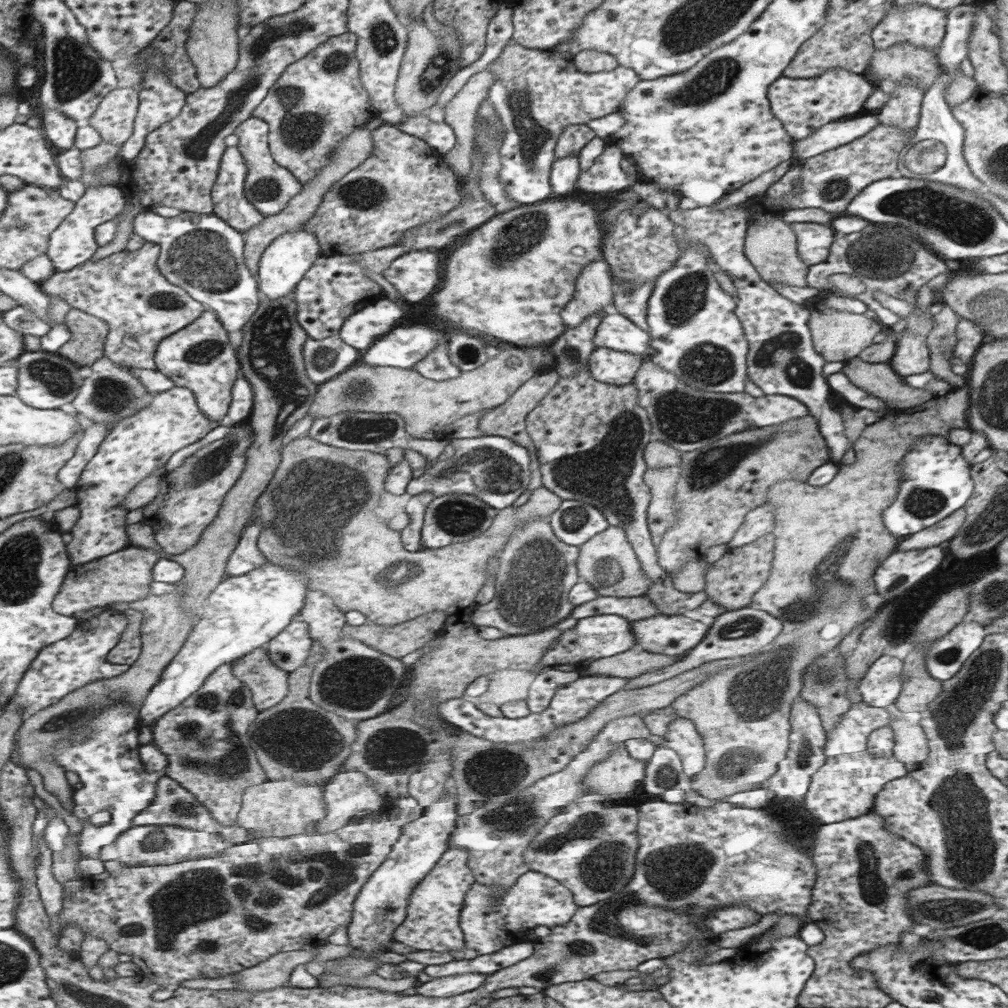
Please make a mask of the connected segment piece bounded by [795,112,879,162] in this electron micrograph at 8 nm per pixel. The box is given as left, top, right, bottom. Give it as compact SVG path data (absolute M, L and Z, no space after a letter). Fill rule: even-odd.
M863 112L863 116L851 118L851 120L843 118L843 120L825 124L821 128L817 128L811 136L807 136L795 144L797 162L805 160L805 158L819 156L819 154L829 152L833 148L845 146L845 144L869 134L875 126L879 126L877 112Z

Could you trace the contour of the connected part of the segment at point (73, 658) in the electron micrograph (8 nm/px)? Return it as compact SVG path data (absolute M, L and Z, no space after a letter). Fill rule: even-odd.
M109 606L105 608L103 614L95 618L83 618L73 636L41 650L41 654L23 676L19 690L11 700L13 704L21 708L25 720L33 718L37 712L57 706L63 698L67 698L69 694L77 690L83 690L85 686L93 682L111 680L111 678L119 678L127 674L131 666L127 664L119 666L119 664L109 662L109 654L119 646L119 642L123 640L123 634L129 630L129 624L131 620L125 616L125 612L119 612L113 606Z

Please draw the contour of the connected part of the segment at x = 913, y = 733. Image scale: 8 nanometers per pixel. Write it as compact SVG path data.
M893 722L895 732L895 746L893 746L893 758L903 762L909 772L917 770L921 762L929 756L929 742L925 740L921 728L907 726L905 722Z

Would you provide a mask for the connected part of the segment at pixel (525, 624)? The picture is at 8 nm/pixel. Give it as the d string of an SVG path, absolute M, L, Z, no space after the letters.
M541 518L537 522L527 522L525 530L511 536L509 542L505 544L501 556L497 558L495 596L489 604L477 606L477 610L473 612L473 624L493 626L507 636L527 636L527 634L541 632L545 628L555 628L557 622L565 622L565 618L569 618L573 614L573 610L577 610L577 606L573 606L569 602L569 590L573 588L575 582L579 582L579 576L575 572L575 558L579 558L577 546L567 546L561 540L557 540L557 536L553 536L549 518Z

